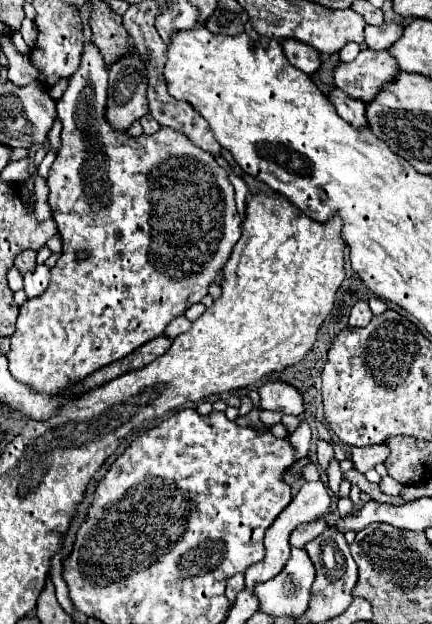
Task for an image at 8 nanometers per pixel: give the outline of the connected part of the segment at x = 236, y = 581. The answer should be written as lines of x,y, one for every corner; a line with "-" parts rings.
235,574
235,576
231,576
231,578
227,580
225,596
227,596
227,600
229,600
231,604
235,602
235,596
237,596
239,590
243,590
243,574

